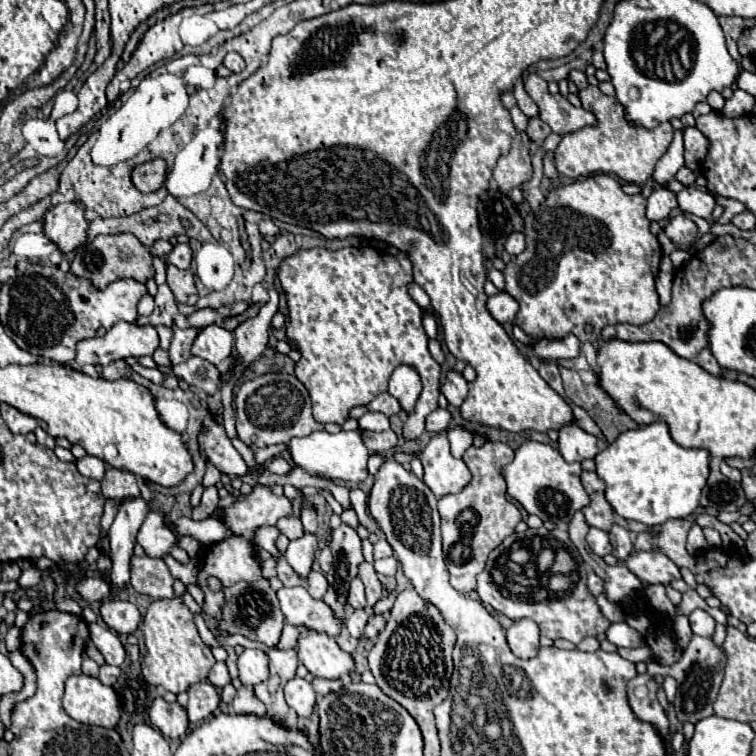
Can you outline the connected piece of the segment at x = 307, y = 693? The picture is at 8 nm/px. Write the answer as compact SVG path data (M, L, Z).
M292 679L286 689L286 703L288 707L298 715L298 717L310 717L316 705L316 691L312 689L312 685L306 679Z

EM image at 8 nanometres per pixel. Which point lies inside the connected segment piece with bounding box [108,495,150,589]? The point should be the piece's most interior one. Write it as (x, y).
(123, 532)

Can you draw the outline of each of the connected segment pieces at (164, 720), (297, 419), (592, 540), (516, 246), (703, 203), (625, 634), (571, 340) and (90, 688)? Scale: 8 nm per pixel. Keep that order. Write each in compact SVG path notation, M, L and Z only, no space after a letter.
M158 697L150 707L150 721L170 741L180 741L188 731L186 709L178 703L166 703L162 697Z
M264 373L246 381L236 393L236 431L238 437L250 447L268 447L274 443L288 443L292 437L306 437L312 431L322 431L324 425L312 417L312 403L308 389L302 381L288 373Z
M592 527L592 529L588 531L586 541L588 541L590 549L592 549L598 557L604 557L604 555L612 553L612 545L610 545L610 541L608 541L608 533L602 531L602 529L594 529L594 527Z
M512 233L506 241L506 251L510 255L520 255L524 251L524 233Z
M686 187L684 191L678 193L678 203L684 213L692 213L702 219L708 219L716 207L716 201L710 193L704 193L704 191L692 189L692 187Z
M624 621L622 623L612 623L606 629L606 639L610 643L614 643L616 647L640 647L644 643L644 639L638 635L638 631L634 631Z
M568 335L564 339L540 339L540 343L532 345L536 355L540 359L564 359L564 357L576 357L580 353L580 341L576 335Z
M88 675L70 677L66 681L62 705L72 719L84 725L114 729L120 719L118 697L114 689L102 685L98 679Z

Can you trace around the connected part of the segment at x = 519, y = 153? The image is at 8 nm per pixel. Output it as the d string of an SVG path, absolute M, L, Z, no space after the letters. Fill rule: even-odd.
M516 133L510 153L498 159L494 167L494 181L498 183L500 191L510 191L514 187L520 187L532 177L528 145L530 145L528 135Z

